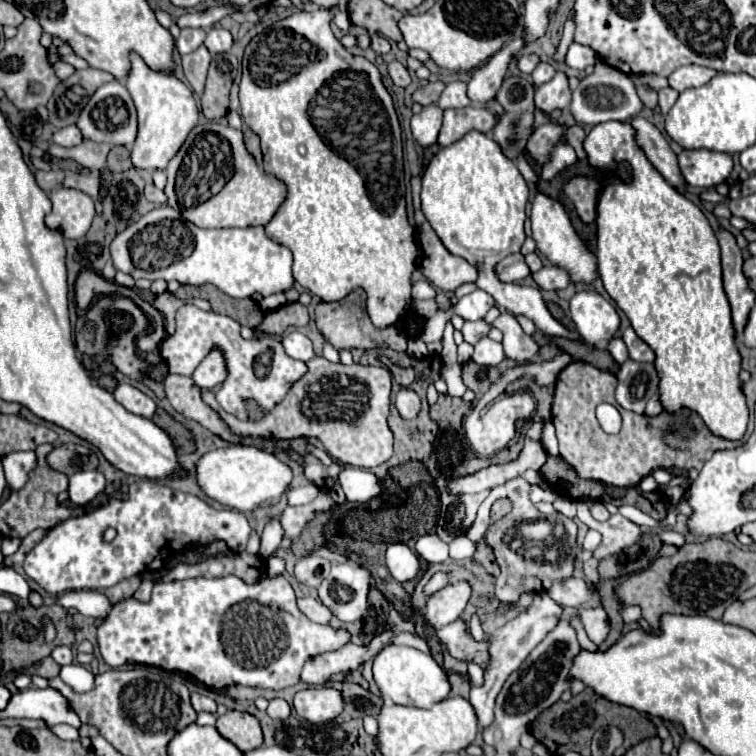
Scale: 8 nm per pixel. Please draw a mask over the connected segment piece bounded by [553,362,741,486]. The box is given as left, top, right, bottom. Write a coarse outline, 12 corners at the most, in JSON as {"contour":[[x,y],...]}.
{"contour":[[587,362],[557,378],[559,458],[579,478],[637,486],[657,468],[701,470],[715,438],[689,410],[595,418],[617,378]]}

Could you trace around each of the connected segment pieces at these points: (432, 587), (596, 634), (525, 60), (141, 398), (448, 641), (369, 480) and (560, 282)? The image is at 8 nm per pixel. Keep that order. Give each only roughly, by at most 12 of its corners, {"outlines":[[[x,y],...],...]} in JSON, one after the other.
{"outlines":[[[443,572],[429,580],[425,586],[427,594],[441,590],[447,584],[447,576]],[[579,608],[587,636],[599,646],[609,634],[605,610]],[[535,54],[519,56],[517,68],[531,74],[539,64]],[[131,384],[113,392],[129,412],[153,418],[155,400]],[[463,620],[437,630],[451,656],[485,668],[487,642],[477,644]],[[345,466],[339,484],[349,502],[381,494],[377,476]],[[545,266],[531,276],[543,290],[573,284],[567,270]]]}

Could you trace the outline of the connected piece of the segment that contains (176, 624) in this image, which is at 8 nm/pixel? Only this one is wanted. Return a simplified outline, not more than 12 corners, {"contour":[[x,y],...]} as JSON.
{"contour":[[283,576],[157,582],[97,628],[107,666],[295,686],[345,630]]}

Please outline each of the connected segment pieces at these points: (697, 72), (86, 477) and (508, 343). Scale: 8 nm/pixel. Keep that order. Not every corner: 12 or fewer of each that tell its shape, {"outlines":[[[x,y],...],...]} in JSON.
{"outlines":[[[681,66],[671,72],[677,92],[707,84],[717,72],[703,66]],[[99,470],[69,478],[69,500],[87,504],[105,488]],[[513,314],[495,320],[503,330],[505,356],[529,362],[539,344],[527,336]]]}

